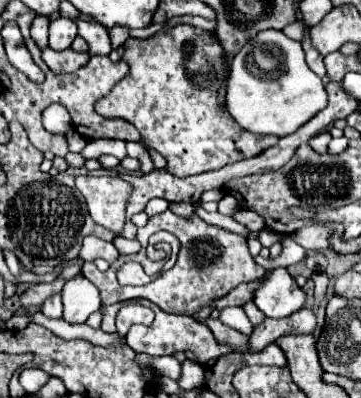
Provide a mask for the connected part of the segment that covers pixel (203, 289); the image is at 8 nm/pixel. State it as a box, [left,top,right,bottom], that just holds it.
[83,209,265,315]

